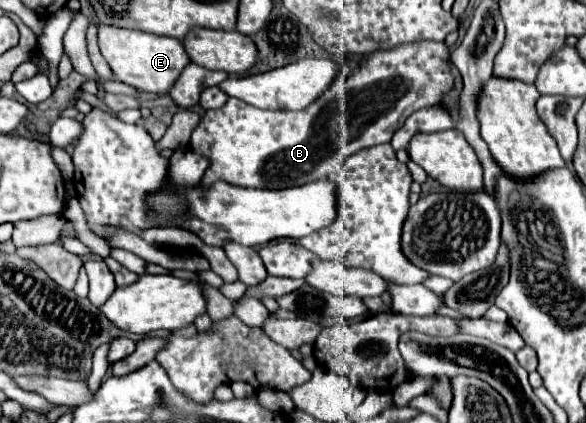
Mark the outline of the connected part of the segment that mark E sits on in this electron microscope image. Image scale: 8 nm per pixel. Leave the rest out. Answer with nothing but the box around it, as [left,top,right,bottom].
[99,25,189,93]

